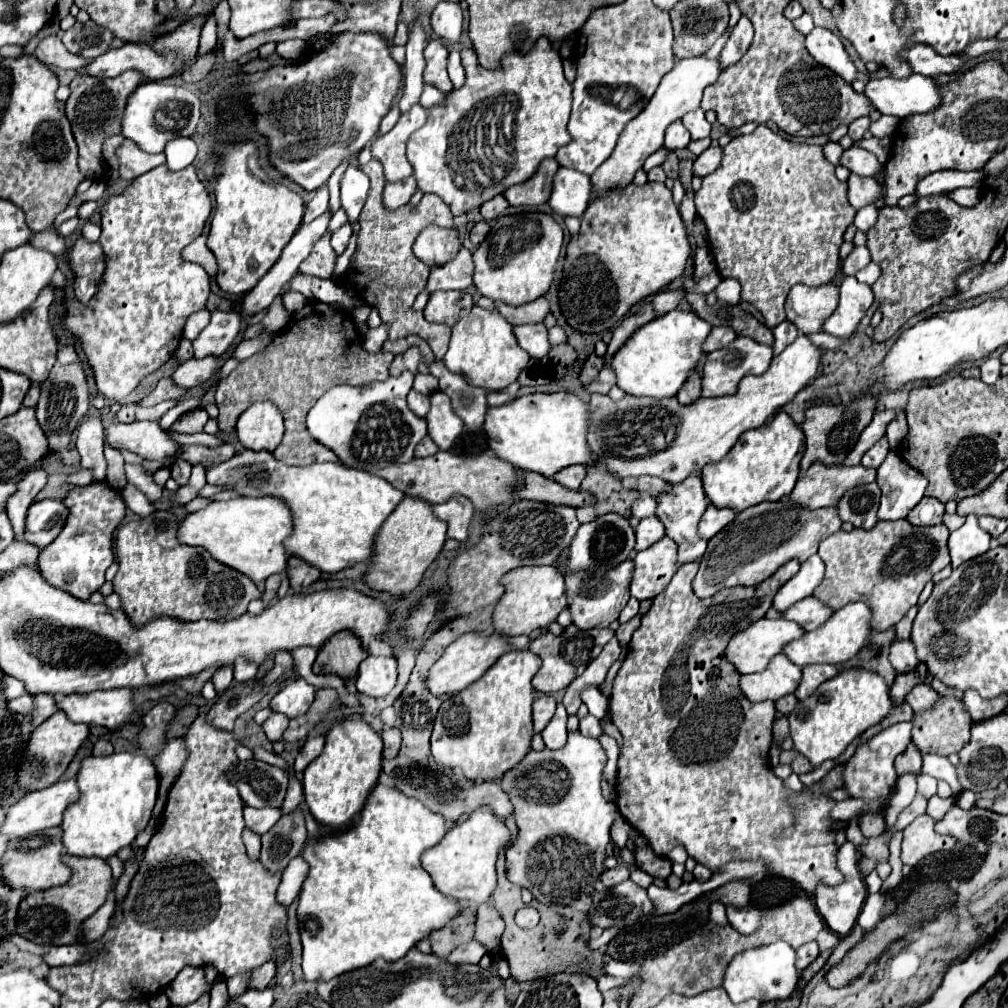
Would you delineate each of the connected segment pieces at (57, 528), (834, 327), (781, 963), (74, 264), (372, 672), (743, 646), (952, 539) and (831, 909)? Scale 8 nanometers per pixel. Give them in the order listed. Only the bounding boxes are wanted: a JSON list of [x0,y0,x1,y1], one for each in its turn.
[[25,500,67,548],[823,276,871,336],[723,942,801,1002],[69,238,105,304],[357,656,397,696],[727,618,805,674],[949,514,991,568],[815,842,867,936]]

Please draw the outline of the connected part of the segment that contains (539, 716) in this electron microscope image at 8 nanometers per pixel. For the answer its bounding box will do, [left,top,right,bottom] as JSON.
[533,694,557,732]

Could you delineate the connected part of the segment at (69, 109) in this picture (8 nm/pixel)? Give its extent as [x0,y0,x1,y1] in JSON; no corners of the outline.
[65,70,143,180]

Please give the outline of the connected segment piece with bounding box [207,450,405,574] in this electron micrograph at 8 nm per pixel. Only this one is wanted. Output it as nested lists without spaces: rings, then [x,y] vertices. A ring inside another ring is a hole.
[[[243,450],[241,454],[235,454],[231,460],[207,470],[207,484],[221,486],[229,482],[233,482],[233,488],[245,496],[271,494],[271,496],[279,496],[287,500],[295,516],[295,532],[285,540],[285,550],[291,556],[299,556],[327,574],[341,572],[357,562],[367,562],[375,552],[375,538],[377,538],[379,528],[389,518],[389,514],[397,508],[397,504],[405,498],[405,494],[393,488],[387,480],[373,476],[365,470],[347,468],[339,462],[323,462],[323,464],[311,464],[311,466],[287,466],[283,462],[277,462],[271,452],[253,452],[253,450]]]

